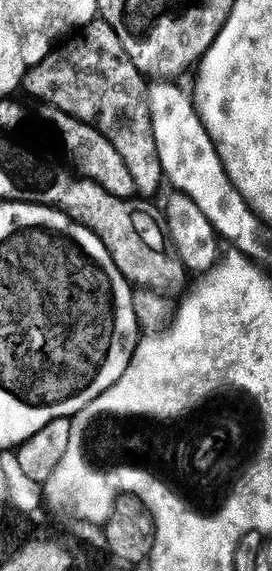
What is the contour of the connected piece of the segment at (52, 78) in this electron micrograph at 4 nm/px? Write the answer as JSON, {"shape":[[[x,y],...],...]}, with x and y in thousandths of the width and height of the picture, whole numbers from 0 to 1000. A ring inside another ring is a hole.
{"shape":[[[357,32],[290,51],[261,67],[239,68],[162,107],[103,124],[81,154],[125,173],[151,175],[151,184],[228,193],[360,226],[419,256],[419,263],[449,270],[449,284],[463,284],[518,345],[574,343],[588,327],[607,327],[596,284],[581,277],[581,256],[566,249],[559,201],[544,191],[548,149],[529,131],[493,116],[478,95],[463,95],[449,67],[434,67],[426,54],[390,37]]]}

